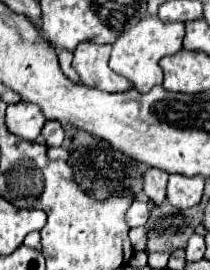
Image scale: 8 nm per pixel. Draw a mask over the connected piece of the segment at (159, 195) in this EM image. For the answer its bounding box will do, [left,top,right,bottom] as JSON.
[143,168,167,206]

